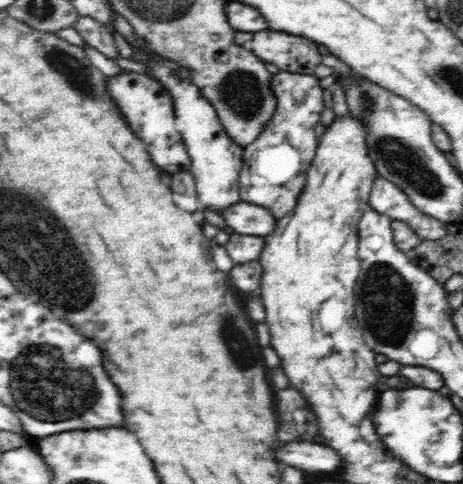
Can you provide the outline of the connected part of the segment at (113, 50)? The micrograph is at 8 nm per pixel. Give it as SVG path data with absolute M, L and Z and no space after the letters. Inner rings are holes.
M78 16L74 28L80 33L85 44L96 48L110 60L115 61L118 58L119 51L112 35L115 28L112 24L104 26L89 16Z

